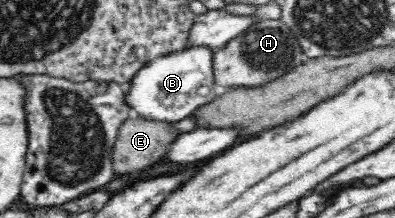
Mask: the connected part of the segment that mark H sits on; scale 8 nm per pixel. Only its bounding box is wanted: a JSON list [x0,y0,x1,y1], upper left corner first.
[212,19,305,88]

